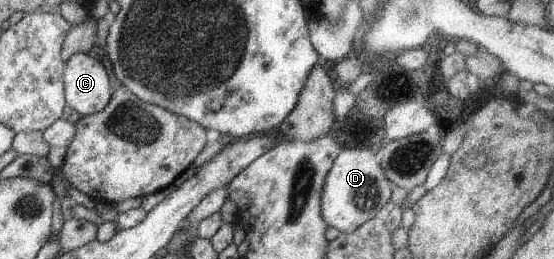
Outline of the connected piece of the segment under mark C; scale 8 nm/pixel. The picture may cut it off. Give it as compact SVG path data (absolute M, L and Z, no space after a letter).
M74 53L65 64L64 96L67 105L81 116L105 109L111 99L111 85L103 62L88 53Z

